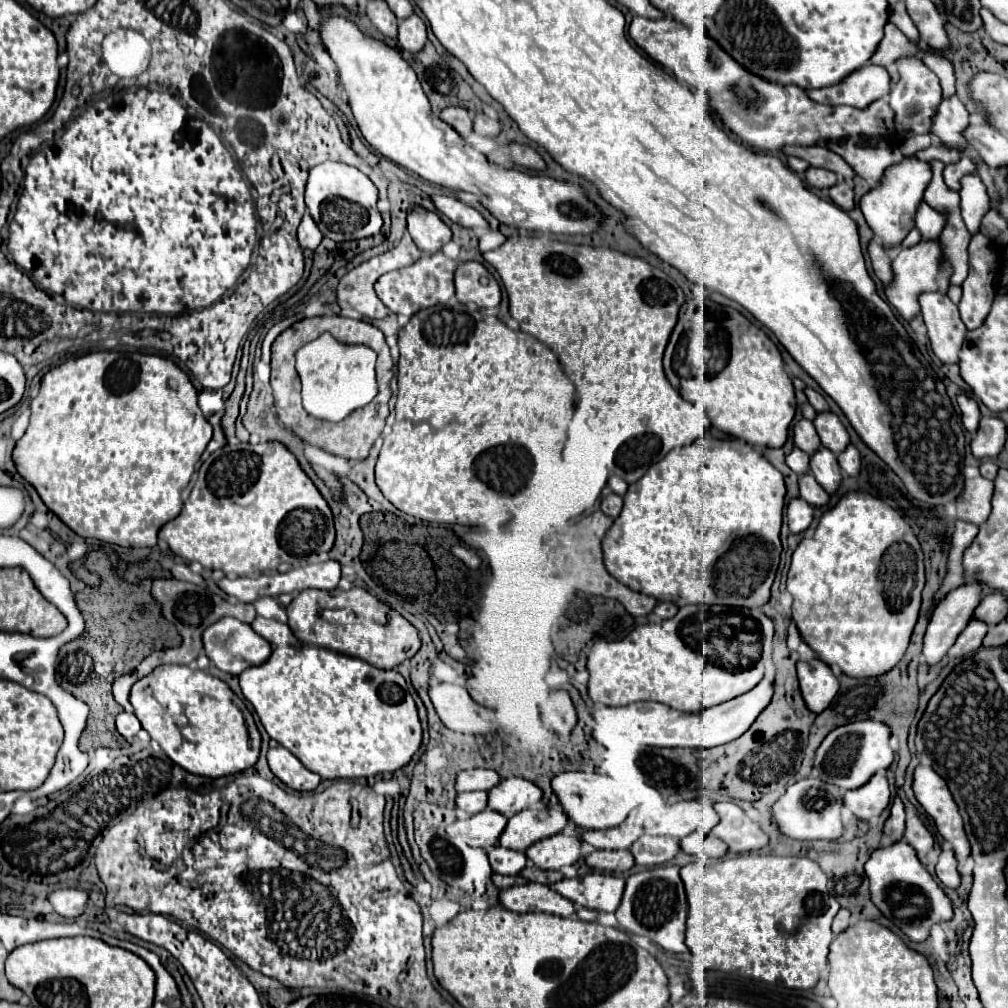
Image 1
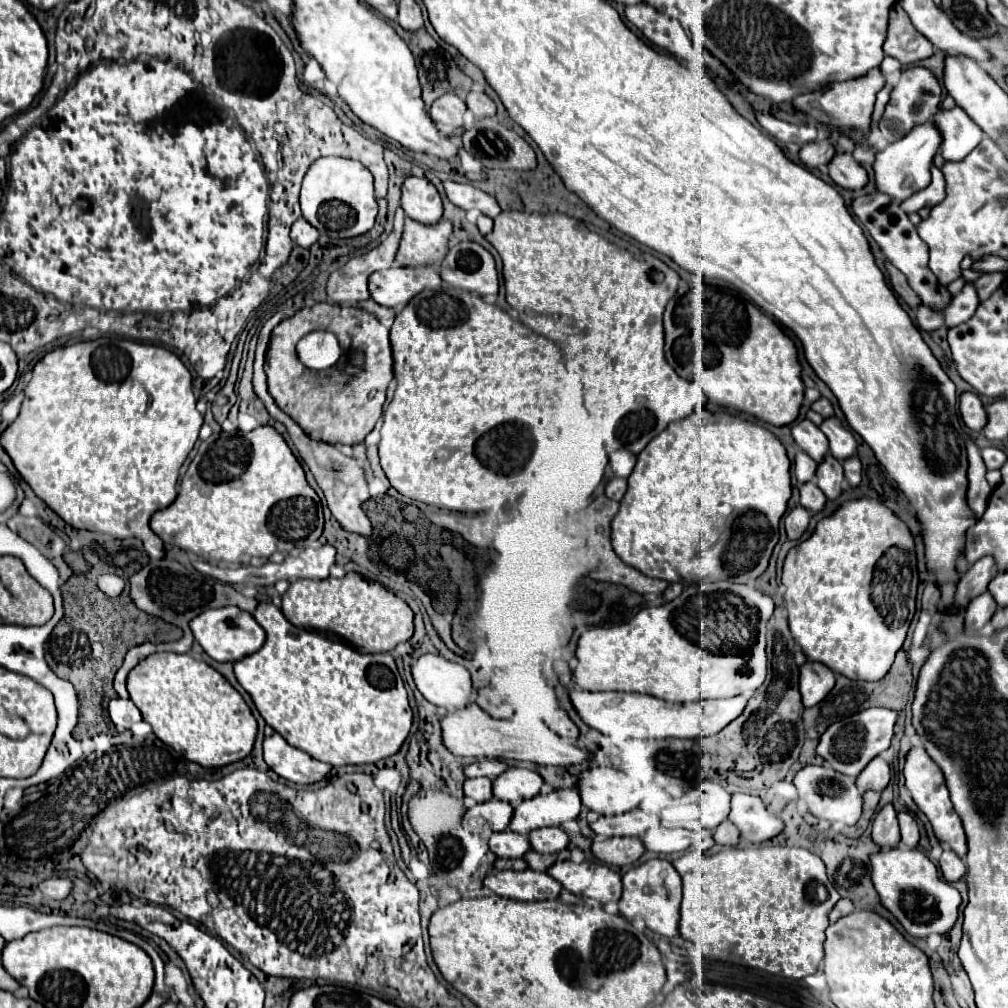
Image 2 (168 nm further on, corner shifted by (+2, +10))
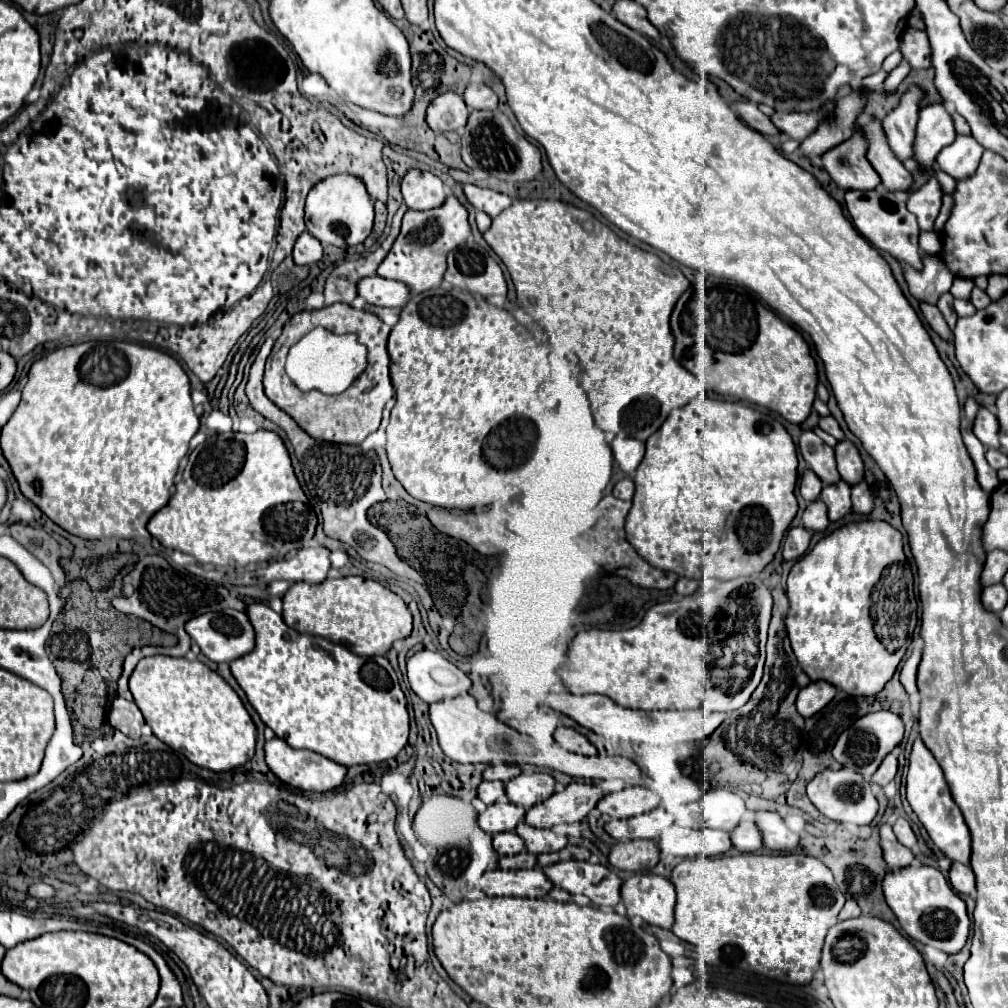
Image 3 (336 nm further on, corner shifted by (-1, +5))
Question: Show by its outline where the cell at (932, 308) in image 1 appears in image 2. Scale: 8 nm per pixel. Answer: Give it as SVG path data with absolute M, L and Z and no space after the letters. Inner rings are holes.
M873 192L873 194L857 196L853 200L851 208L853 208L853 214L859 218L859 222L867 228L871 238L881 246L881 250L887 256L887 260L907 276L911 288L921 296L923 304L927 304L927 306L931 306L935 310L945 310L945 306L951 300L951 296L949 296L947 288L941 286L937 282L937 278L933 276L933 272L929 270L929 266L927 266L927 260L929 260L927 246L919 238L917 228L911 224L909 216L903 212L899 202L893 200L891 196L881 194L881 192Z

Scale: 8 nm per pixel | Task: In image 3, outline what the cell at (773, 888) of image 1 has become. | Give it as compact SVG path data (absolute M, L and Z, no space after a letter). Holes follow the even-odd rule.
M804 853L696 857L676 865L670 879L678 891L672 933L694 945L698 961L708 965L730 965L744 971L748 967L754 973L792 985L808 985L820 969L820 951L826 931L838 923L838 911L846 901L830 869L820 859Z

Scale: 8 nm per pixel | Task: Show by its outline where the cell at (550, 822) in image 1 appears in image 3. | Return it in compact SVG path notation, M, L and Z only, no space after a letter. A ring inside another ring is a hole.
M570 783L566 789L556 791L546 801L528 809L524 821L538 829L552 829L558 823L576 823L588 815L600 797L602 791L594 785Z

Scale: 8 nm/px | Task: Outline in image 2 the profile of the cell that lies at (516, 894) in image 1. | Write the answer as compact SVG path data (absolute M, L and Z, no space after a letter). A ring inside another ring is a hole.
M501 870L489 874L483 884L499 896L515 898L515 900L549 900L557 898L563 890L557 880L553 880L547 872L537 870Z

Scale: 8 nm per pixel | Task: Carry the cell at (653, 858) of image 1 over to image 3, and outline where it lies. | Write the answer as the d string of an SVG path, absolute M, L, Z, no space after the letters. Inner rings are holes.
M666 829L656 841L660 853L674 857L696 857L696 855L718 855L732 847L730 833L714 831L714 829ZM674 837L690 837L690 843L674 843Z

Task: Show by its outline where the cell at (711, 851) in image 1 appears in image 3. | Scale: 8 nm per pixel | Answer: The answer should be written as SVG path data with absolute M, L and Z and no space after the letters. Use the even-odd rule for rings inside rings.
M742 819L738 823L738 827L730 833L732 839L732 847L742 851L742 853L750 853L750 851L758 851L762 847L762 839L760 839L760 831L756 831L756 825L748 819Z

